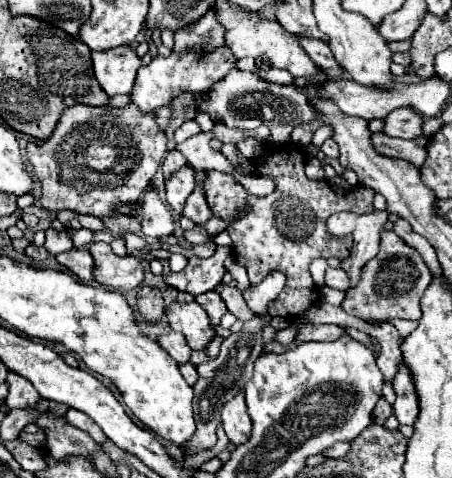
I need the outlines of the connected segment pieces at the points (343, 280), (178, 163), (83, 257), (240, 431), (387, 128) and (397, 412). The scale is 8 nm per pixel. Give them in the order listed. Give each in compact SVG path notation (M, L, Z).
M328 268L326 270L326 284L330 288L336 288L336 290L342 290L346 292L350 288L350 278L344 270L334 270L334 268Z
M178 150L168 152L166 158L164 158L164 164L162 164L162 174L164 174L164 178L170 178L172 174L176 174L186 162L188 162L188 160L186 160Z
M72 248L68 252L62 252L56 256L56 260L68 268L72 274L78 276L80 282L86 282L86 284L94 284L94 258L90 256L88 248Z
M242 392L224 404L222 424L224 424L224 430L230 438L230 442L242 444L242 442L246 442L246 438L250 438L252 422L250 422L250 416L248 416Z
M398 108L384 118L384 134L412 140L416 136L422 136L422 122L424 120L418 112L410 108Z
M400 366L400 372L394 378L394 392L396 392L396 402L394 402L394 416L398 418L400 424L412 426L416 416L418 416L418 398L414 396L414 384L410 384L410 374L406 366Z

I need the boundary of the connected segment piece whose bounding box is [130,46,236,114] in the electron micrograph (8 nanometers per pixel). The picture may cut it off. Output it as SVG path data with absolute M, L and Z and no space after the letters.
M228 46L218 48L216 52L212 52L210 56L202 58L196 52L190 52L188 56L176 56L170 54L168 58L164 56L156 56L150 66L142 66L138 70L136 76L136 84L130 92L130 102L136 104L140 108L142 114L150 114L152 110L170 104L176 96L180 96L182 92L198 92L198 90L208 90L214 82L218 82L228 70L234 68L236 58L230 54Z

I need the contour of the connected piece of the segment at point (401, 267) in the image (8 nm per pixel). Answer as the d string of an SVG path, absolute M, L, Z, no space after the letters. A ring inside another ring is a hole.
M382 232L380 252L366 262L362 268L360 280L354 288L346 292L346 298L342 302L342 308L358 316L362 320L390 320L390 318L406 318L406 320L418 320L420 318L420 298L424 290L430 286L432 274L428 266L422 262L422 256L410 248L402 238L398 238L396 232Z

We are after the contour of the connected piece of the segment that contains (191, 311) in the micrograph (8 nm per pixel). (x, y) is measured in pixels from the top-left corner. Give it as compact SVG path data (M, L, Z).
M174 300L166 306L166 318L174 332L182 332L192 350L202 350L216 332L210 330L210 320L198 302L178 302Z

